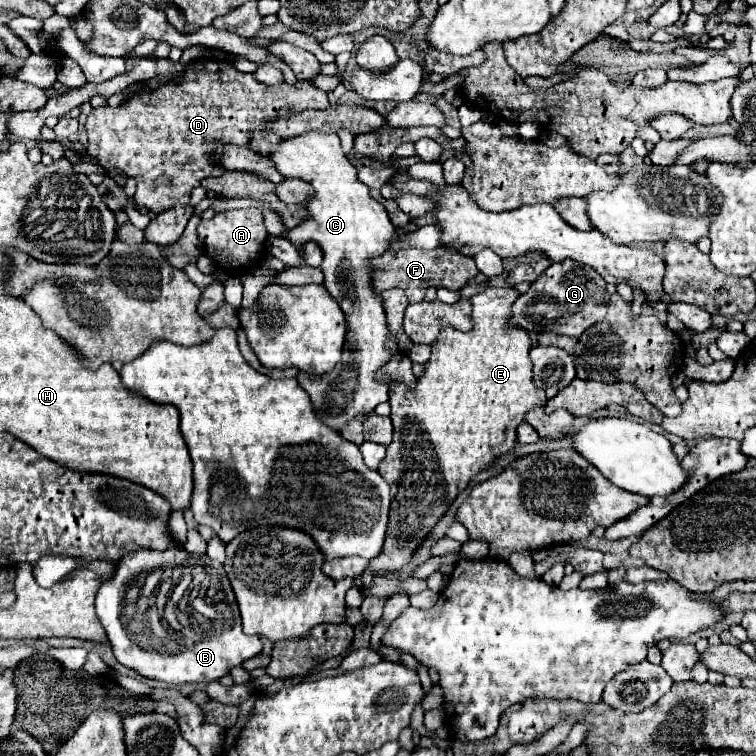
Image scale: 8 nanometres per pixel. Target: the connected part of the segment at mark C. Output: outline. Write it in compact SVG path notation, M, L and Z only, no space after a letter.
M308 132L298 138L288 138L282 142L278 152L272 152L272 160L284 178L304 180L316 190L314 198L310 198L306 206L312 220L288 230L284 238L294 246L316 242L322 248L324 262L320 270L324 274L324 286L346 314L348 336L342 360L332 372L322 376L300 372L298 382L310 394L320 420L332 430L340 430L358 414L368 414L380 402L388 400L388 386L376 380L376 372L396 354L384 348L390 332L384 318L382 300L372 290L370 272L372 260L384 254L388 240L396 236L396 230L386 208L370 196L366 184L358 182L356 168L344 156L338 134Z

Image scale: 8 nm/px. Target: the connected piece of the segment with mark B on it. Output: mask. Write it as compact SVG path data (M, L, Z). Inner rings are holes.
M170 548L164 552L138 550L126 554L124 560L118 562L116 576L98 590L96 614L108 634L114 656L120 664L136 670L144 678L162 680L168 684L200 684L220 680L232 668L262 652L260 638L246 636L242 632L238 604L234 600L234 592L230 588L224 566L218 560L208 558L206 554L194 556L182 548ZM152 574L154 584L146 584L146 578ZM170 612L174 612L174 618L180 626L166 620L166 616L172 616Z

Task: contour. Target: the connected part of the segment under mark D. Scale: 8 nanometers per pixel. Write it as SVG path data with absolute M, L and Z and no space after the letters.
M200 58L186 66L186 72L180 84L174 84L174 86L162 84L156 90L138 92L132 98L128 98L122 106L116 106L116 108L112 106L94 108L86 120L86 132L88 132L86 152L92 158L96 158L102 168L118 168L136 180L136 186L138 186L136 204L158 214L144 230L144 240L158 246L170 246L182 236L194 212L194 208L172 208L172 206L186 204L192 188L198 186L204 178L224 174L224 168L220 168L220 164L216 164L214 159L208 159L212 158L212 152L216 152L220 146L226 146L226 144L248 146L252 138L250 134L270 132L268 124L272 120L292 116L308 108L324 110L328 106L330 106L328 94L316 88L312 82L296 82L292 86L282 82L282 84L266 86L258 82L252 74L238 72L230 62L216 62L216 60Z

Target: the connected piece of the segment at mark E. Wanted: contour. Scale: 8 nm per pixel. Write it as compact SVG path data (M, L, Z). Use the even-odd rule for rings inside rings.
M486 288L472 296L472 330L460 332L454 328L442 328L438 342L432 346L432 358L426 362L424 376L418 378L414 390L406 390L400 384L390 384L390 406L394 440L386 450L386 458L380 462L378 472L390 484L392 504L386 540L378 558L370 560L368 576L384 576L402 570L412 554L430 536L432 528L446 514L452 500L468 486L472 476L490 464L512 452L516 446L516 428L524 422L526 412L542 408L546 394L540 392L532 382L530 362L530 336L522 328L508 328L508 312L520 294L514 288Z

